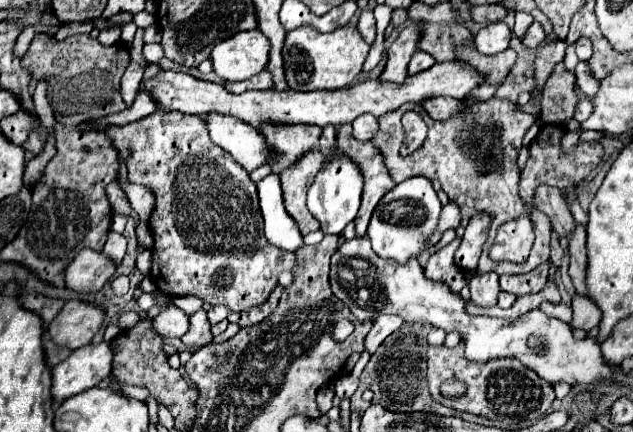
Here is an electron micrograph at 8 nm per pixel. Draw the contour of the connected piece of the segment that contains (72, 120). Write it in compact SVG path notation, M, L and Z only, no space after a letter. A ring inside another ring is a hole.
M38 33L26 51L24 65L32 71L34 79L48 81L48 101L62 125L76 127L82 121L108 117L126 109L120 95L120 79L130 65L130 49L124 43L102 45L90 35L72 35L58 41L50 33Z

